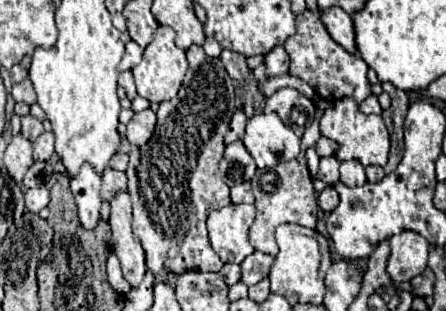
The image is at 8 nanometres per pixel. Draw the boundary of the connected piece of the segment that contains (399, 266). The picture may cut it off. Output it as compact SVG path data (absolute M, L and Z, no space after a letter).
M402 232L390 238L386 272L394 282L410 282L428 266L430 242L418 232Z

